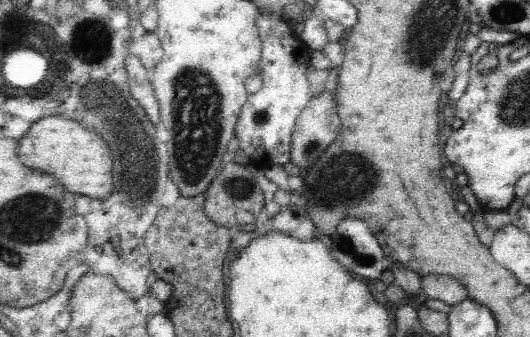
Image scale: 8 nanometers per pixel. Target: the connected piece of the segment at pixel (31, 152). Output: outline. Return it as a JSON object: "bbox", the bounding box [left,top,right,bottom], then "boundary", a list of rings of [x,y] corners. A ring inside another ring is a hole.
{"bbox":[18,117,112,199],"boundary":[[[44,117],[36,121],[30,131],[18,141],[18,149],[28,147],[22,149],[22,161],[26,167],[54,175],[56,181],[60,181],[70,193],[86,195],[92,199],[108,199],[108,195],[112,193],[112,157],[106,143],[86,129],[80,123],[64,117]]]}

